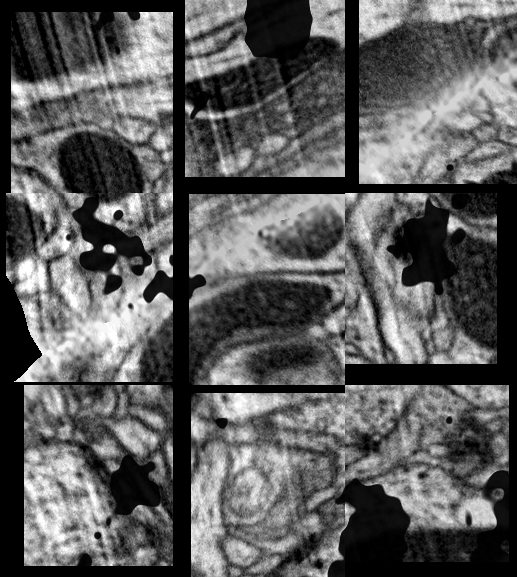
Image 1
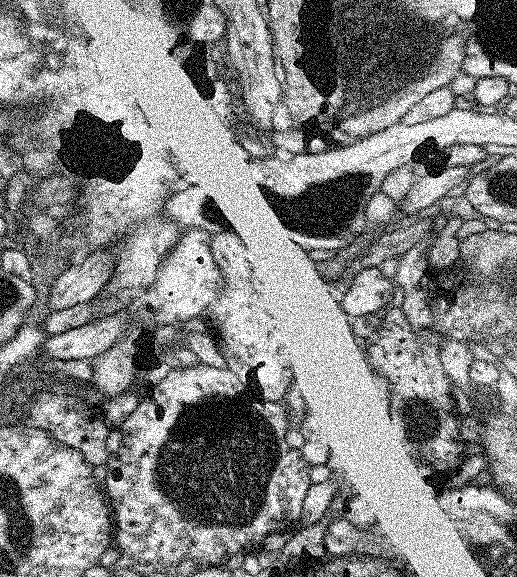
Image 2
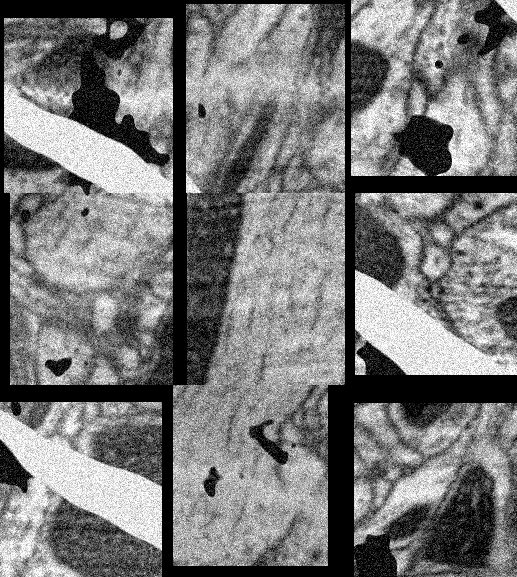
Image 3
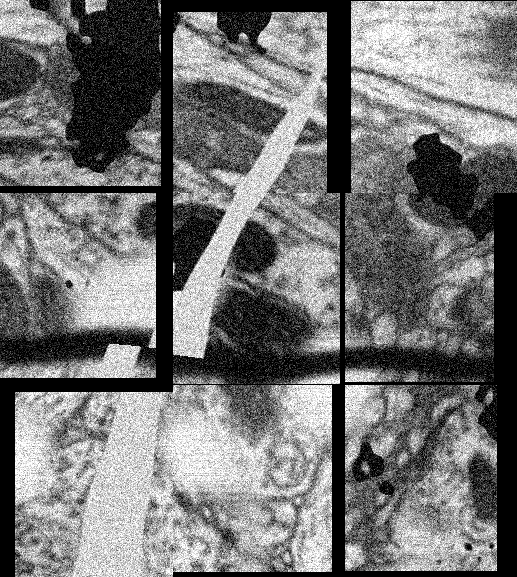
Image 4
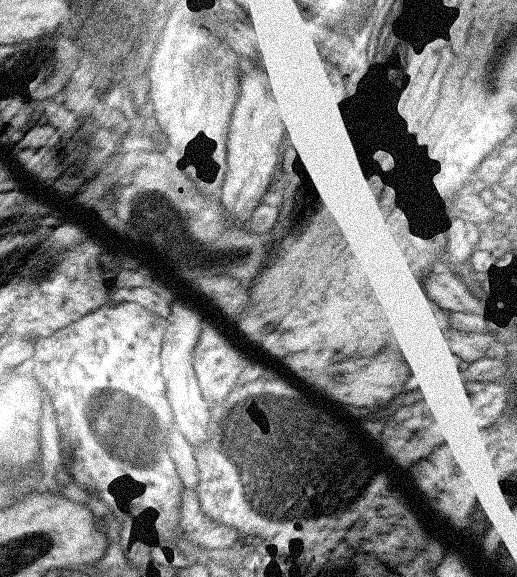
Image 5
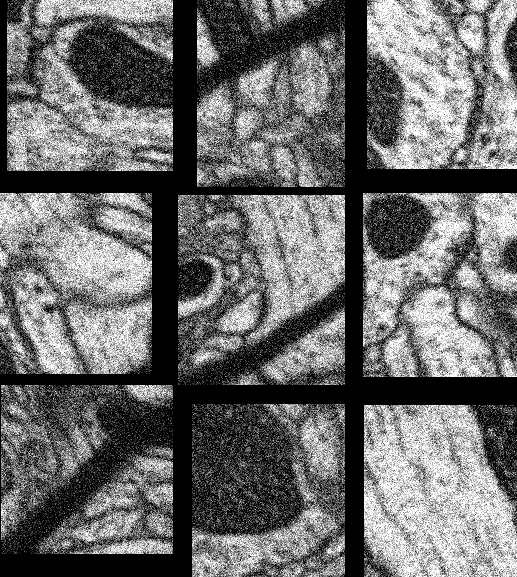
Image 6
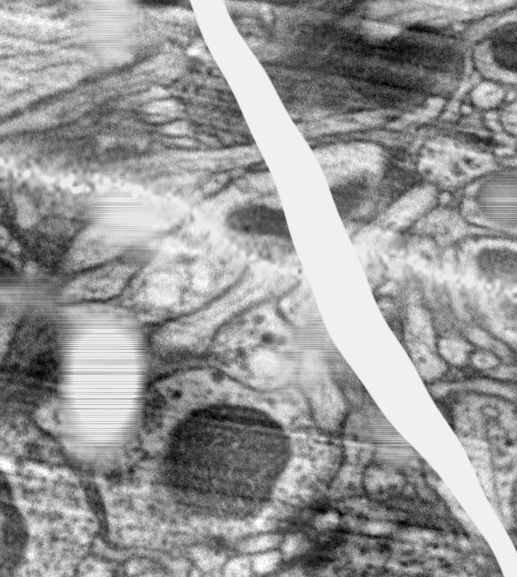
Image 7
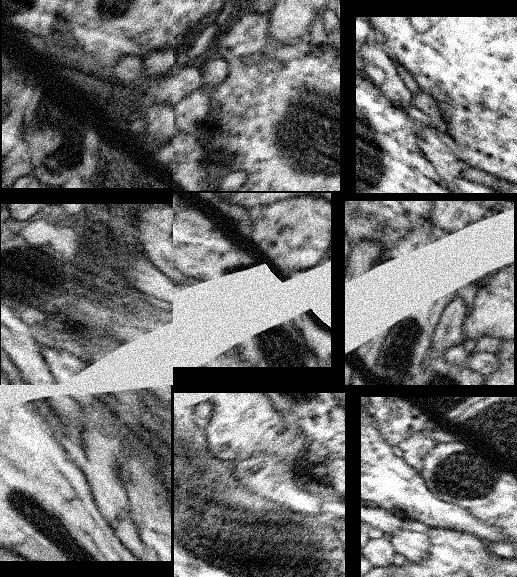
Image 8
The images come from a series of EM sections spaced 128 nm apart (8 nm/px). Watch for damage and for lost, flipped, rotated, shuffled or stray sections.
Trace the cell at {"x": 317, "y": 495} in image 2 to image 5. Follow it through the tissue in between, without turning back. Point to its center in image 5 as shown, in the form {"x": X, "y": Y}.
{"x": 198, "y": 527}

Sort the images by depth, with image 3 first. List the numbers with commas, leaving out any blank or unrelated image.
3, 6, 5, 2, 7, 8, 4, 1

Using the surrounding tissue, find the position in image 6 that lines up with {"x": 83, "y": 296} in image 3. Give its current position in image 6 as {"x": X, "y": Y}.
{"x": 81, "y": 320}

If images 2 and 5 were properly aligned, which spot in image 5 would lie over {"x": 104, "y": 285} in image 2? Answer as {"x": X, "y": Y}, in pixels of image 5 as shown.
{"x": 368, "y": 304}

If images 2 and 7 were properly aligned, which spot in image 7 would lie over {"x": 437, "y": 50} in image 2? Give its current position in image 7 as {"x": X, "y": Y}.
{"x": 446, "y": 47}

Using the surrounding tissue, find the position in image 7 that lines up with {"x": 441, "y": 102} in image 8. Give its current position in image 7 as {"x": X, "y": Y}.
{"x": 320, "y": 549}

